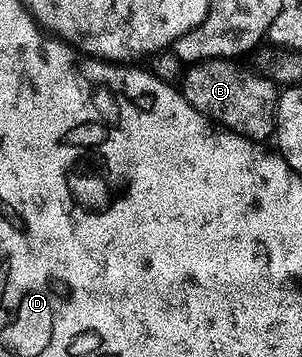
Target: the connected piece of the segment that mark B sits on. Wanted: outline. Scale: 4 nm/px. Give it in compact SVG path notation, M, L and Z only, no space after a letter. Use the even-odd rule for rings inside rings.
M202 59L183 72L182 90L186 101L194 105L213 124L237 131L247 139L268 141L276 134L277 84L255 70L239 67L230 59Z

